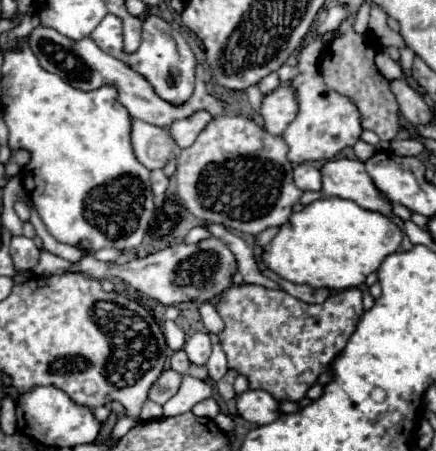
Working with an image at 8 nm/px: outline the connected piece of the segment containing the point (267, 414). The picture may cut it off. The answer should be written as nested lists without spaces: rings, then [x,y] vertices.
[[[247,390],[237,396],[239,414],[255,424],[271,424],[281,416],[281,402],[265,390]]]

